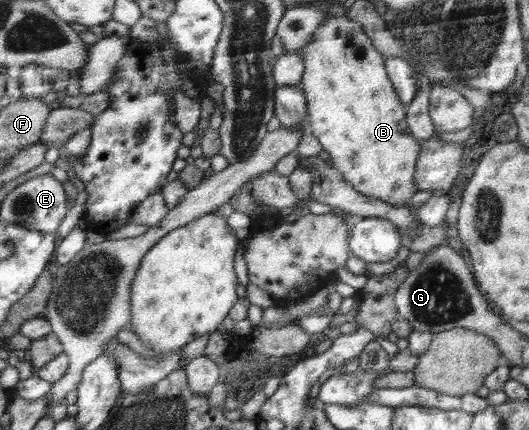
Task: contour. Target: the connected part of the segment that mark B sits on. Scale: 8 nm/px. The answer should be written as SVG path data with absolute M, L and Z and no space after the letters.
M332 16L316 30L311 43L300 52L305 70L298 86L307 101L308 130L318 139L321 149L328 151L331 163L339 169L344 179L365 196L387 201L396 207L407 207L409 199L418 191L414 184L416 159L420 143L407 124L407 109L390 83L386 61L364 34L362 26L348 18Z

